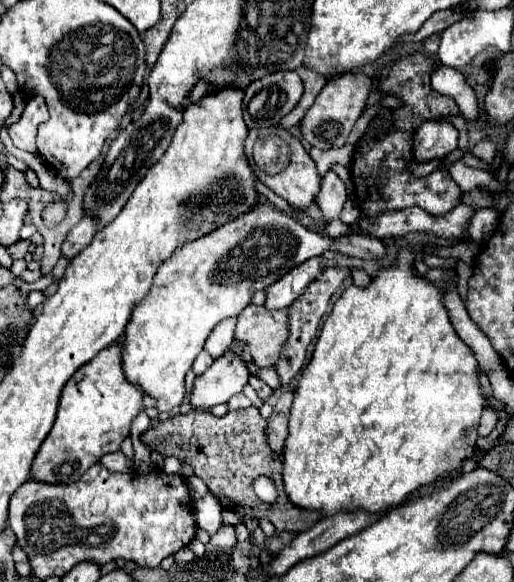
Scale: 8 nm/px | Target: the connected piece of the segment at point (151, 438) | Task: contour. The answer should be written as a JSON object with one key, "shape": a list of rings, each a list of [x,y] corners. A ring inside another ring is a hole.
{"shape":[[[257,408],[229,410],[225,416],[215,416],[207,410],[191,410],[179,414],[167,422],[151,426],[145,434],[145,442],[161,452],[163,456],[173,454],[179,460],[185,460],[193,466],[195,474],[207,484],[209,492],[221,502],[223,508],[235,510],[241,518],[267,518],[281,532],[305,532],[315,522],[325,518],[321,510],[305,510],[289,502],[289,496],[283,488],[283,456],[285,450],[275,452],[267,442],[267,420],[259,414]],[[257,476],[269,476],[277,484],[279,502],[265,504],[253,492],[253,480]]]}

